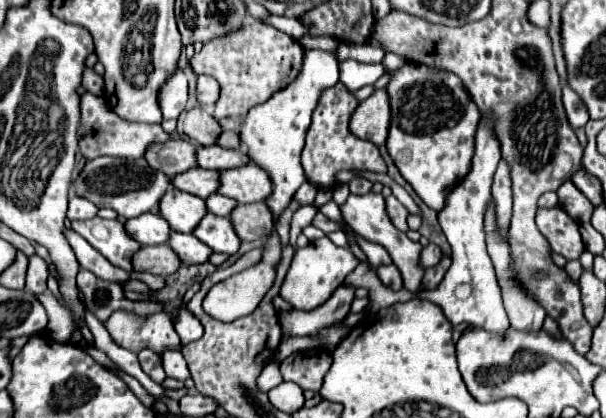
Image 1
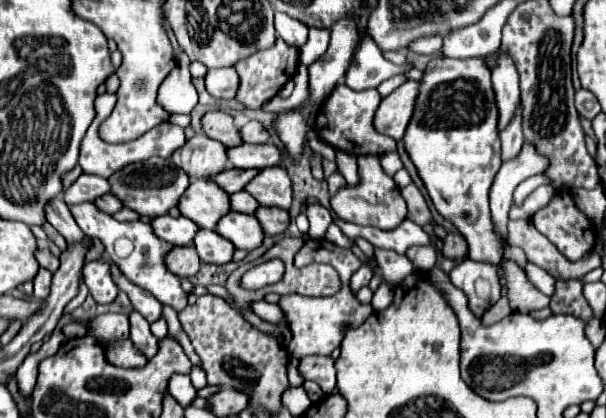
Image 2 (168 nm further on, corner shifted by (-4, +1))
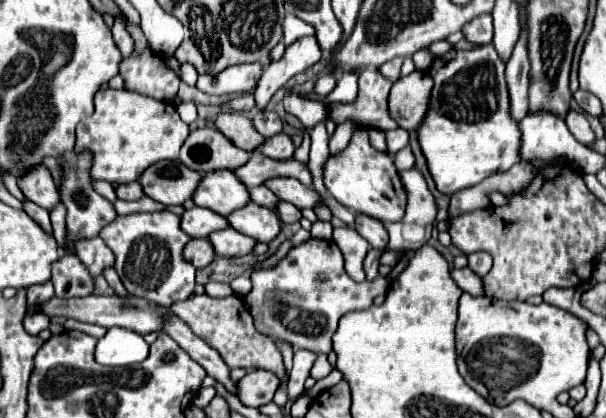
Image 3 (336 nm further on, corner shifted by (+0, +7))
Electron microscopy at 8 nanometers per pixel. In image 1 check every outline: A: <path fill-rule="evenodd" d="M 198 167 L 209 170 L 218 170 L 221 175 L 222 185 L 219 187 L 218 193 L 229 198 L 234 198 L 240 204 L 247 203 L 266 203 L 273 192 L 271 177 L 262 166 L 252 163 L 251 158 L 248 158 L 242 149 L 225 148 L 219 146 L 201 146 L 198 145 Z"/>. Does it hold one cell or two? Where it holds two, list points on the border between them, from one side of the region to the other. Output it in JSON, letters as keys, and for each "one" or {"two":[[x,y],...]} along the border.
{"A":{"two":[[251,163],[235,167],[220,171]]}}

